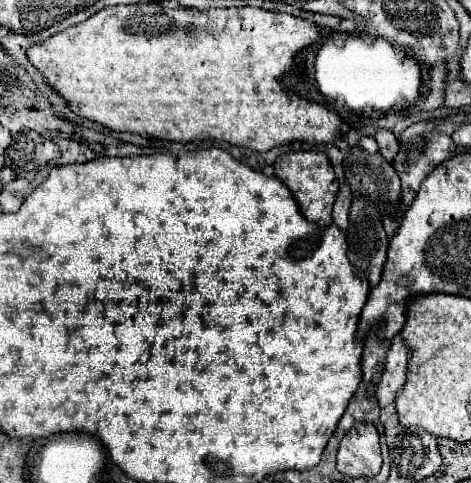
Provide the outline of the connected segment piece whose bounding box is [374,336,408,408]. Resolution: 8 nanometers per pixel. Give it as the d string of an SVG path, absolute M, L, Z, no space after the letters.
M396 336L392 340L390 350L386 352L384 370L382 370L378 388L374 392L374 398L380 408L394 402L396 390L402 388L402 382L406 380L406 364L408 364L408 348L402 344L402 338Z

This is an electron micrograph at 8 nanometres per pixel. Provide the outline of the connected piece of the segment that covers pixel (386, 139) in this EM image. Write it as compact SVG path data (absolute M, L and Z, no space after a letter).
M378 130L374 134L374 138L378 142L378 148L380 148L380 154L384 156L384 160L388 164L392 164L394 158L396 158L396 154L398 154L398 142L396 142L394 134L390 130Z

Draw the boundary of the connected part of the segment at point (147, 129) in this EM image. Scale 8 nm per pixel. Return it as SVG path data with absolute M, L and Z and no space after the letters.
M150 2L150 4L132 4L132 6L110 6L82 24L70 26L64 32L54 34L46 42L34 44L28 50L28 60L44 74L44 78L68 100L70 108L88 120L100 122L102 126L108 126L118 132L132 132L140 136L150 136L150 138L160 138L160 140L172 140L172 142L202 142L202 140L216 140L216 142L230 142L234 146L244 146L254 152L268 152L270 148L286 142L308 142L308 144L336 144L342 138L340 126L342 118L334 110L326 110L322 104L312 104L304 98L298 96L296 90L286 90L280 86L282 78L286 76L286 70L292 70L296 66L296 58L302 50L310 48L312 44L320 42L324 38L322 28L318 28L314 22L296 18L286 12L270 12L254 6L244 6L244 8L206 8L206 10L196 10L196 8L186 8L186 6L164 6L160 2Z

